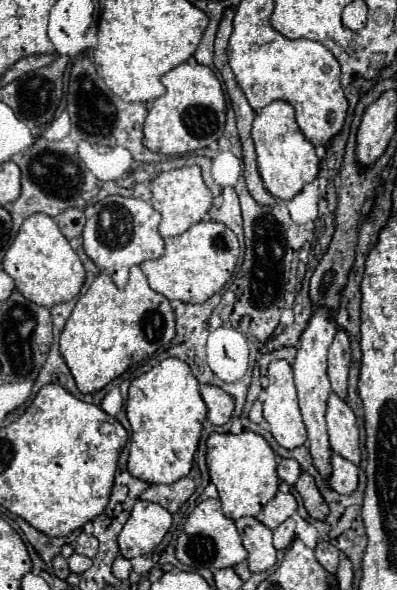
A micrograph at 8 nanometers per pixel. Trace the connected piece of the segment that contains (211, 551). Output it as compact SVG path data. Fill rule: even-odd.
M208 498L204 502L200 502L188 516L184 530L176 542L176 558L186 564L192 566L196 570L200 568L208 568L212 572L220 570L220 568L228 568L228 566L236 566L240 562L244 562L248 556L246 548L242 546L242 538L234 526L234 520L226 518L222 514L220 502L214 498Z

